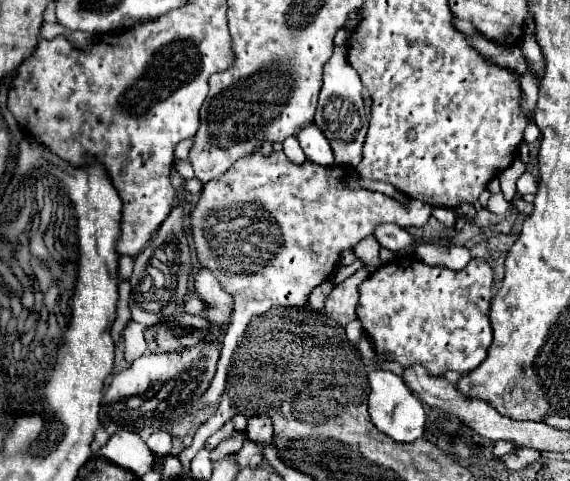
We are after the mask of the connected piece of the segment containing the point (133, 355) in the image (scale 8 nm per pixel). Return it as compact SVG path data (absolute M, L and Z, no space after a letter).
M128 321L124 329L124 359L126 363L132 363L140 355L146 353L146 341L144 341L144 327L136 321Z

